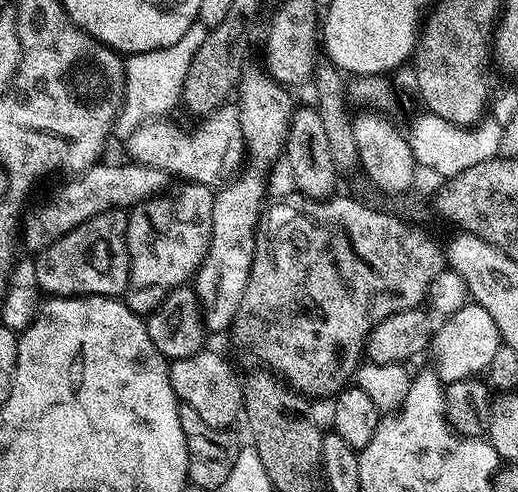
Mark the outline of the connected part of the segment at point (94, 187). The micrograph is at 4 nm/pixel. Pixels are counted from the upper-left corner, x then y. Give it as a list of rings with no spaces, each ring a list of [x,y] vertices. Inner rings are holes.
[[[97,162],[86,171],[73,175],[69,184],[64,184],[37,212],[29,211],[22,222],[22,244],[39,254],[58,238],[74,230],[82,222],[94,218],[99,212],[123,208],[131,210],[144,200],[161,195],[170,180],[169,173],[154,166],[125,162],[122,166],[106,166]]]

